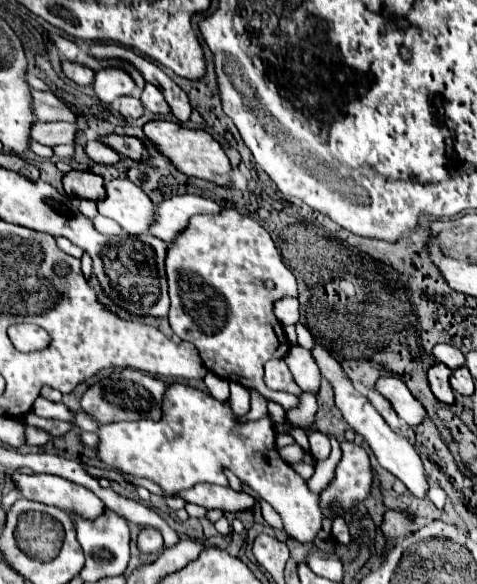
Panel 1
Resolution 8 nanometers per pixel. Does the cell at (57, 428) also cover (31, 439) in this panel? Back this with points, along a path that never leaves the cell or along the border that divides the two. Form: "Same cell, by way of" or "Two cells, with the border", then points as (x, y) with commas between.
Two cells, with the border (26, 425), (31, 425), (32, 427), (43, 429), (44, 431), (51, 433), (53, 438)

